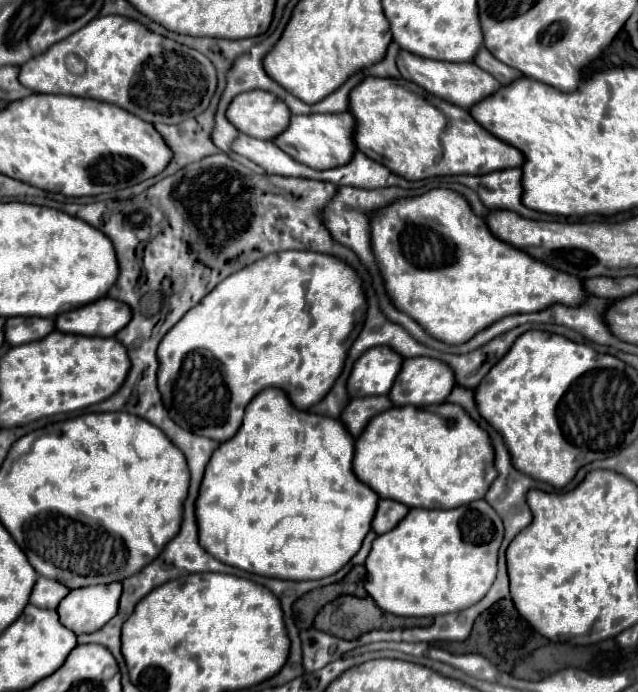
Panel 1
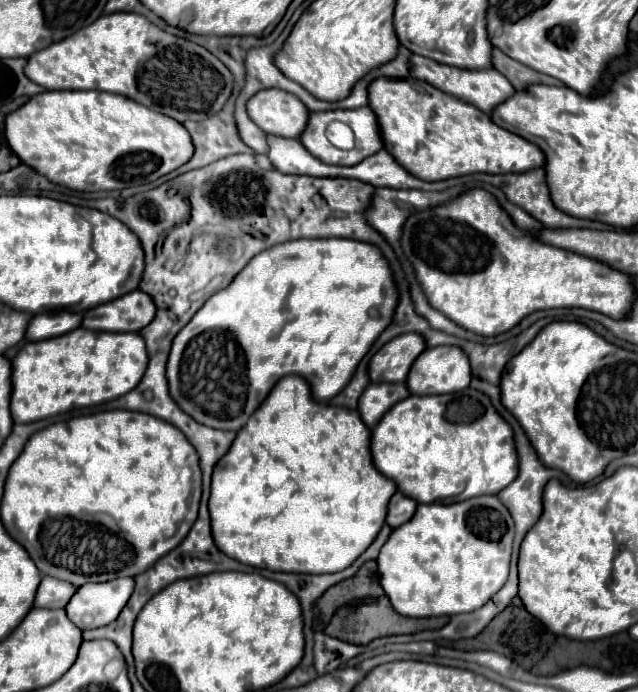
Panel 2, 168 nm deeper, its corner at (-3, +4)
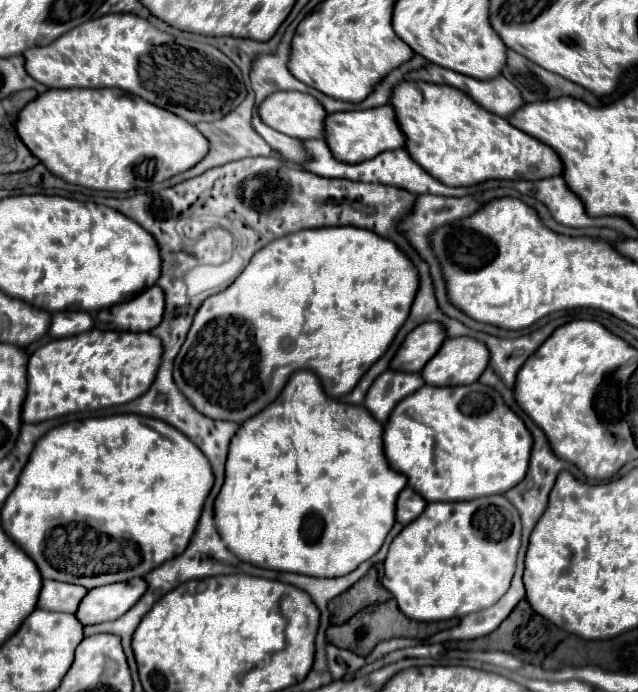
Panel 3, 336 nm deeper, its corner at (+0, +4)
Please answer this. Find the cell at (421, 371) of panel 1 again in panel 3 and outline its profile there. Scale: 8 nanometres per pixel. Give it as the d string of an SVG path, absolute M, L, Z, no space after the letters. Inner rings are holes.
M447 338L439 352L419 372L425 384L459 386L473 384L487 368L489 352L473 338Z

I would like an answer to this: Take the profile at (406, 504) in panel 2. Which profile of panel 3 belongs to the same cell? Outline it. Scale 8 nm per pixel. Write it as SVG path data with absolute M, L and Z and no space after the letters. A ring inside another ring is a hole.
M405 488L405 490L401 490L401 494L397 498L395 518L399 524L405 526L405 524L413 522L423 512L425 506L427 506L427 502L417 492L413 492L411 488Z

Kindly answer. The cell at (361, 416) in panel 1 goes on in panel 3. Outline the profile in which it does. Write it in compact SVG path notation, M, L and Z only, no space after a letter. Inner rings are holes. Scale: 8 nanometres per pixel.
M383 372L369 388L363 406L371 412L371 416L385 424L391 410L399 400L413 394L417 388L421 388L425 382L419 374L405 374L405 372Z

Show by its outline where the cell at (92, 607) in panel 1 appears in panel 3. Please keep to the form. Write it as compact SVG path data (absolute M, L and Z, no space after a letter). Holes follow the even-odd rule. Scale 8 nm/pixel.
M143 578L127 580L123 584L107 584L103 588L93 588L81 600L75 616L83 626L117 620L143 596L145 590L147 584Z

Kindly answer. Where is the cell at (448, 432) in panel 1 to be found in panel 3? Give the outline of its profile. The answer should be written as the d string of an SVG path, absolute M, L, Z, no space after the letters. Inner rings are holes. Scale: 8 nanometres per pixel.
M479 382L451 388L437 388L425 384L393 408L383 430L383 446L389 466L405 474L407 486L419 492L419 496L423 496L427 502L461 502L507 492L525 478L525 472L529 468L531 444L533 440L523 420L505 406L497 390ZM441 470L451 472L447 480L439 476Z

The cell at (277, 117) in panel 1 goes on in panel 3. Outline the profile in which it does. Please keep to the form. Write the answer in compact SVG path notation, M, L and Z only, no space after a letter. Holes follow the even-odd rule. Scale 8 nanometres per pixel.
M273 92L259 104L259 116L277 132L299 140L311 140L323 138L323 120L327 112L309 94Z

